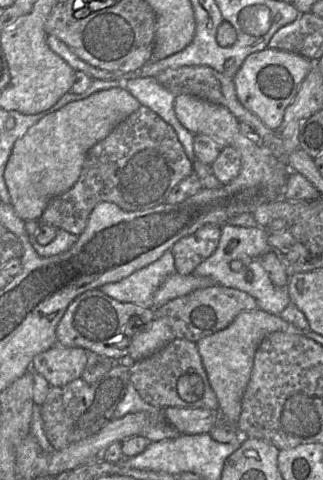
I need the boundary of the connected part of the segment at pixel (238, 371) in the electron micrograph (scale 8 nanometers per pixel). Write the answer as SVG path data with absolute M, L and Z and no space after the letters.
M257 309L242 312L225 329L196 342L209 384L218 400L222 418L230 424L236 426L239 420L242 398L250 379L256 350L267 335L276 331L301 335L306 333L285 321L279 315Z

